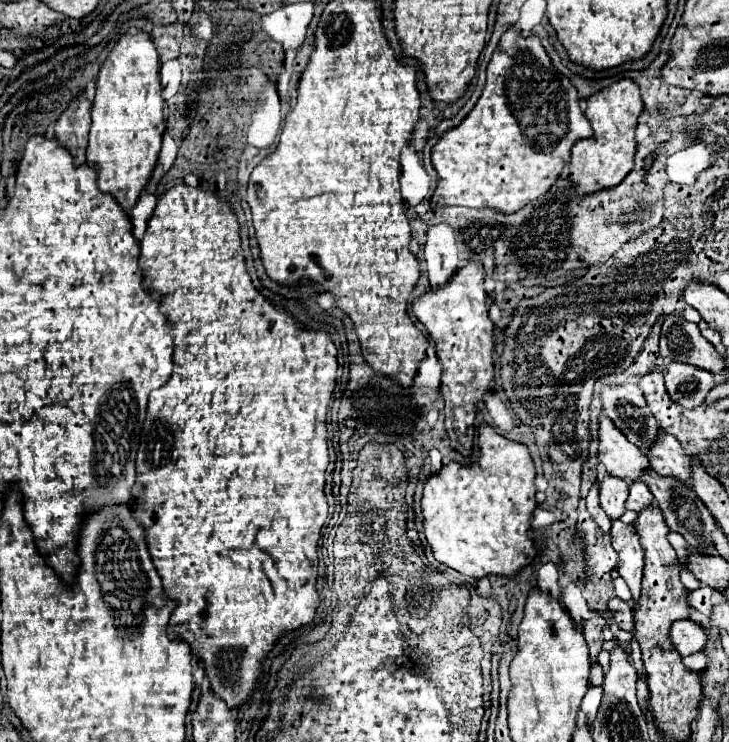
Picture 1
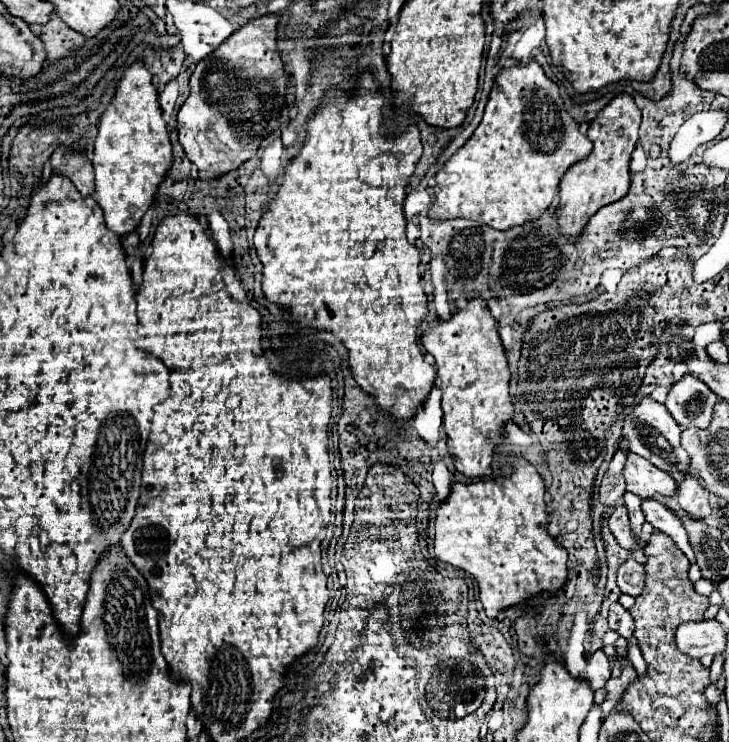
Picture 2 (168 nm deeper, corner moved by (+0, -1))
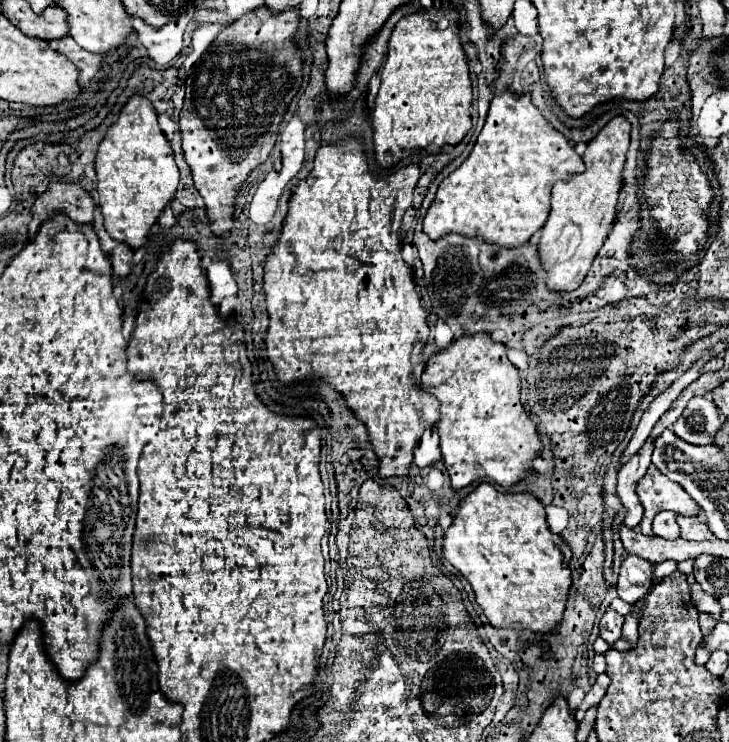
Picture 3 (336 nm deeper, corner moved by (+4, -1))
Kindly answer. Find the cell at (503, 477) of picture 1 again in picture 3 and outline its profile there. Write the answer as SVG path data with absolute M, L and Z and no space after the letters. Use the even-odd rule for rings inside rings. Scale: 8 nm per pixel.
M480 484L460 502L458 516L444 536L444 556L470 582L476 594L476 602L494 628L518 628L546 634L560 626L572 584L568 566L572 560L572 550L560 536L550 532L544 506L534 494L506 494L498 492L492 484Z

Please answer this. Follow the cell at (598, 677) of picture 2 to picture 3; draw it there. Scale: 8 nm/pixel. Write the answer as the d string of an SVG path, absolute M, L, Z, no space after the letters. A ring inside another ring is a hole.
M598 674L598 678L596 678L596 682L594 682L592 690L586 694L586 698L584 698L582 706L576 710L576 722L582 722L582 716L584 716L584 712L586 712L588 708L598 706L598 702L604 698L604 694L606 694L608 686L610 686L610 678L608 678L606 674Z

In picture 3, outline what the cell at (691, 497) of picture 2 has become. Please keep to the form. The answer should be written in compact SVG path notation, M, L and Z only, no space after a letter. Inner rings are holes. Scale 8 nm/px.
M676 516L680 538L684 540L712 540L712 532L696 516Z

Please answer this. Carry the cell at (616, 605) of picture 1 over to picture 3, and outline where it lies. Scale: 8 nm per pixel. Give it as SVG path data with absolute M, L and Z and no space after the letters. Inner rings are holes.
M608 608L606 614L600 620L600 636L602 636L602 640L606 640L612 646L622 636L622 624L624 624L624 616L620 616L618 612Z

